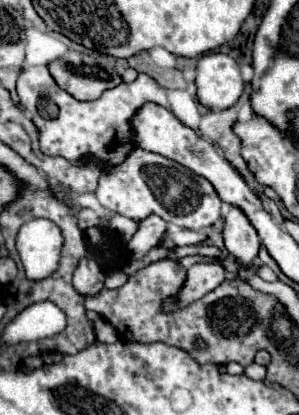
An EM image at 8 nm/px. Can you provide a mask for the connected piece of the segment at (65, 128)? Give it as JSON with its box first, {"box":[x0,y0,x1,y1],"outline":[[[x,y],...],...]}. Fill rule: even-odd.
{"box":[16,67,168,165],"outline":[[[26,67],[20,71],[16,81],[16,93],[24,111],[30,115],[40,131],[40,149],[46,155],[60,155],[70,161],[80,161],[86,155],[98,157],[104,165],[116,165],[126,159],[132,151],[132,129],[130,119],[134,111],[146,103],[158,103],[168,107],[166,93],[156,81],[144,73],[132,83],[120,83],[116,89],[106,89],[96,101],[78,101],[56,85],[46,67]],[[40,99],[40,113],[38,113]]]}

